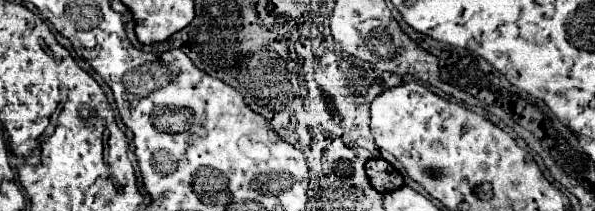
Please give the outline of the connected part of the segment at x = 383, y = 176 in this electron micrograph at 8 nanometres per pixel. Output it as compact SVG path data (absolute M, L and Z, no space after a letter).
M369 159L365 163L365 171L369 175L371 185L379 193L389 193L403 185L403 177L399 175L399 171L393 165L389 165L385 159Z

